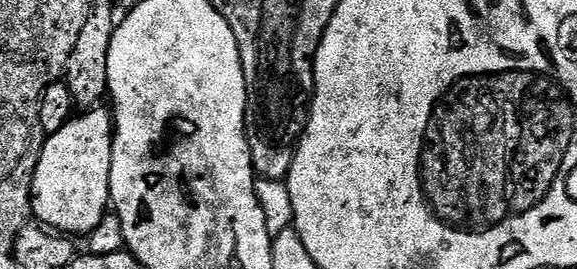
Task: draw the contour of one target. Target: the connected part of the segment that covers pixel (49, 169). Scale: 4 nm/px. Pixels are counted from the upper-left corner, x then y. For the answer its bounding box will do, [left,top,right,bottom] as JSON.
[30,109,114,237]

